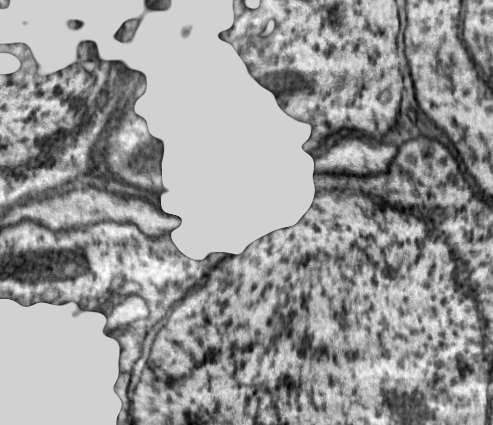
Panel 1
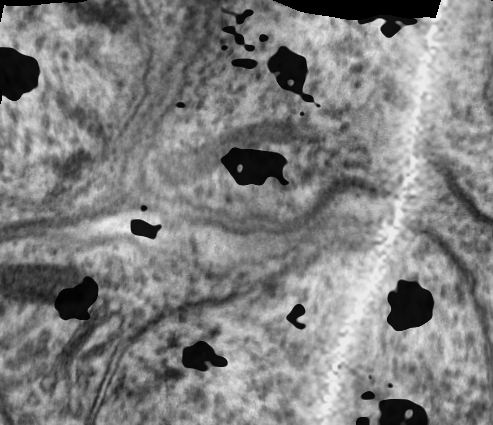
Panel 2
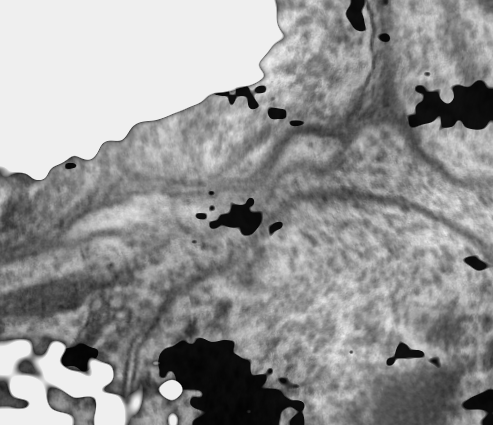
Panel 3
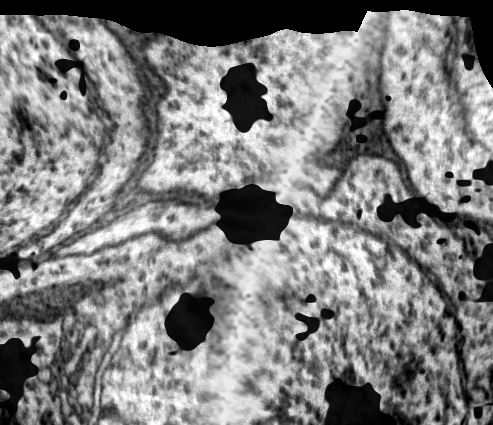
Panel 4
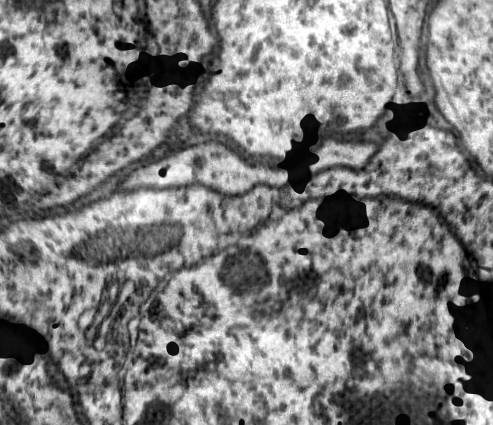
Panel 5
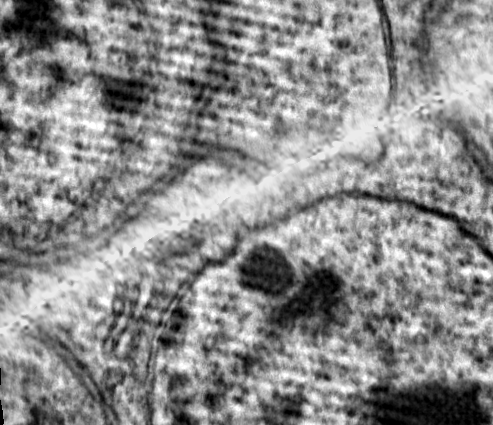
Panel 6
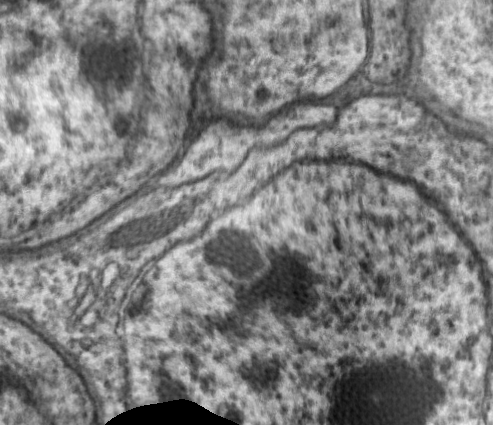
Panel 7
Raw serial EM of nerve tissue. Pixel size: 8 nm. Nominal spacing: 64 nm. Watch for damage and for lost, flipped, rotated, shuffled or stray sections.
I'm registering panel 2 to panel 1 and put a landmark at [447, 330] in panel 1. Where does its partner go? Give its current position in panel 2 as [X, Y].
[450, 367]

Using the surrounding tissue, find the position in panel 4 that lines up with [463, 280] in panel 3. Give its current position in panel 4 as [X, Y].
[419, 333]

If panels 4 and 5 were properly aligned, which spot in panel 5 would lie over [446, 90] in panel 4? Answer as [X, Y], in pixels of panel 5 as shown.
[487, 79]

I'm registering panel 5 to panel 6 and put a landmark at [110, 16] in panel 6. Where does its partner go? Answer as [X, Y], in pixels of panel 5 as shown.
[119, 5]

